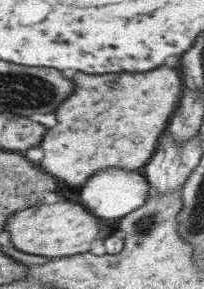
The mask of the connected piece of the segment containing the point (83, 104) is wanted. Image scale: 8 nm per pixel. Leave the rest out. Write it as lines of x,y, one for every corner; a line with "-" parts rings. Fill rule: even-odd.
165,66
135,74
89,76
77,72
72,83
75,90
69,94
67,104
57,108
57,124
49,128
41,142
43,160
39,162
45,172
69,186
83,186
95,172
105,168
137,170
145,166
167,130
183,88
179,72

